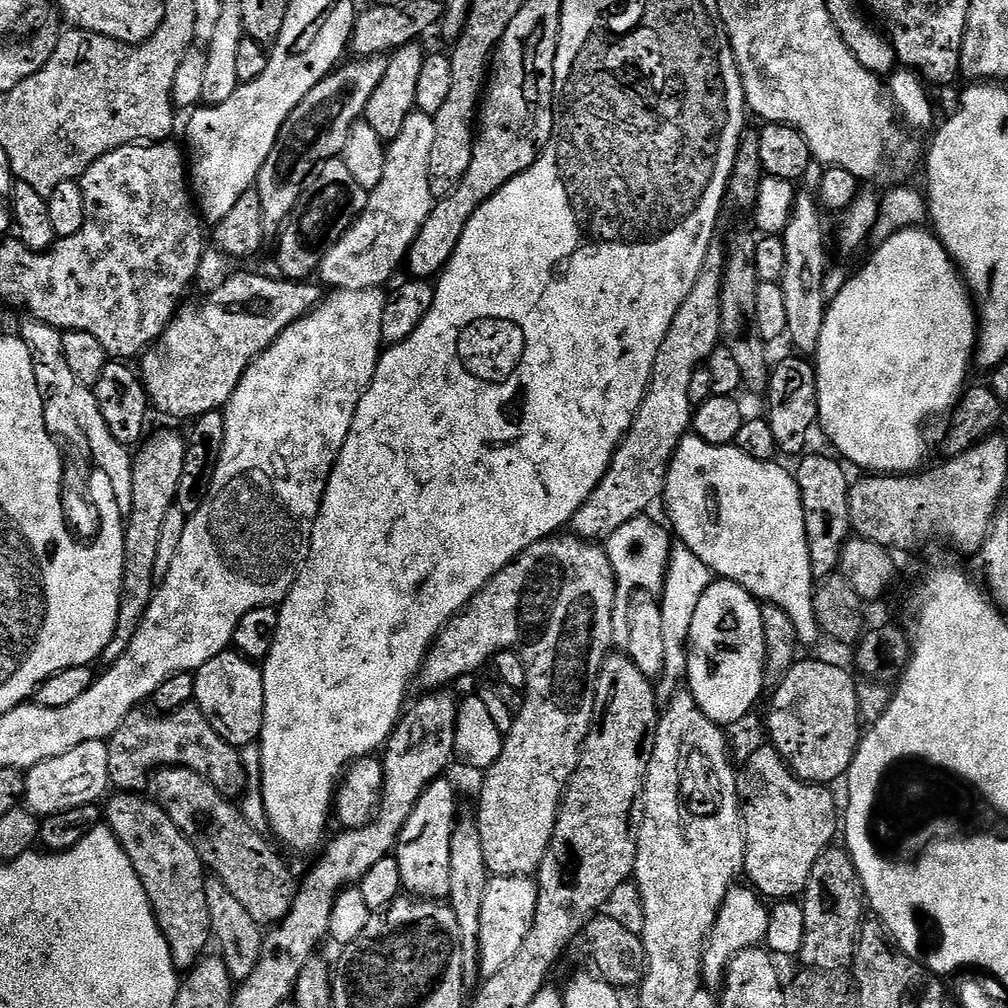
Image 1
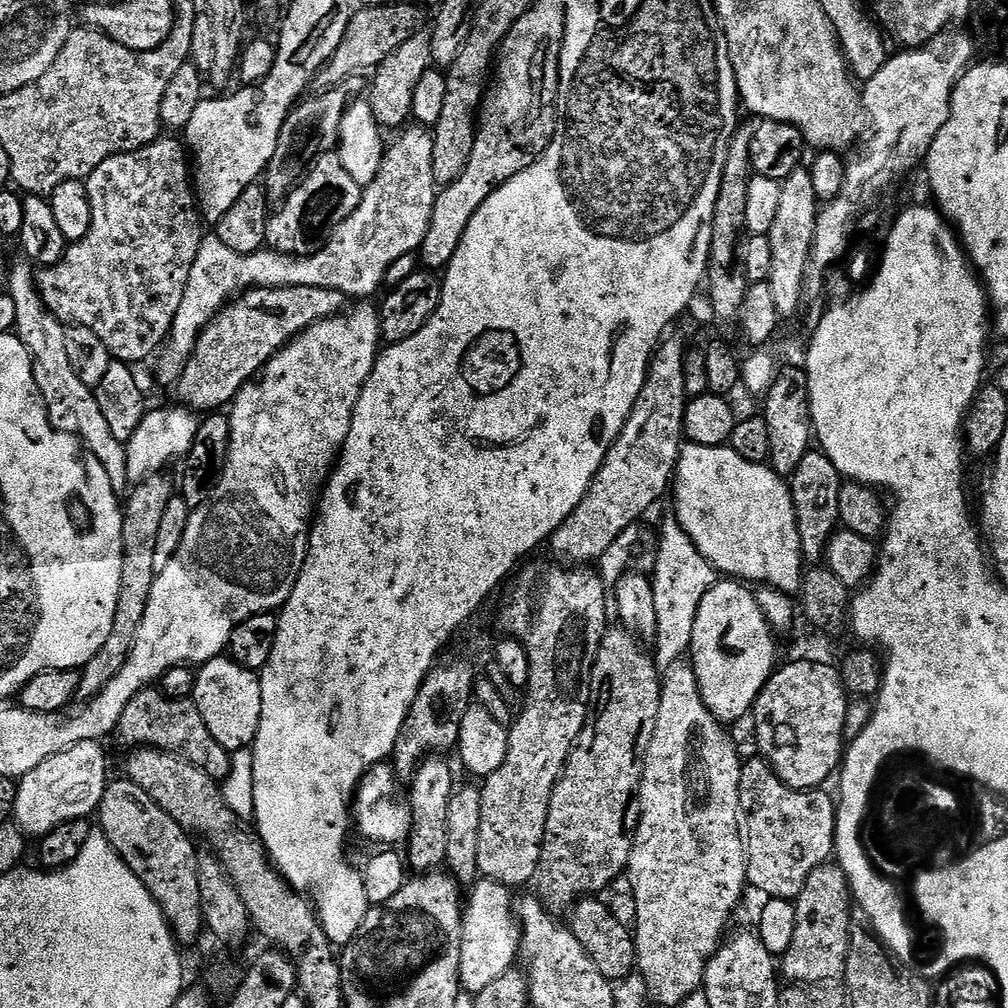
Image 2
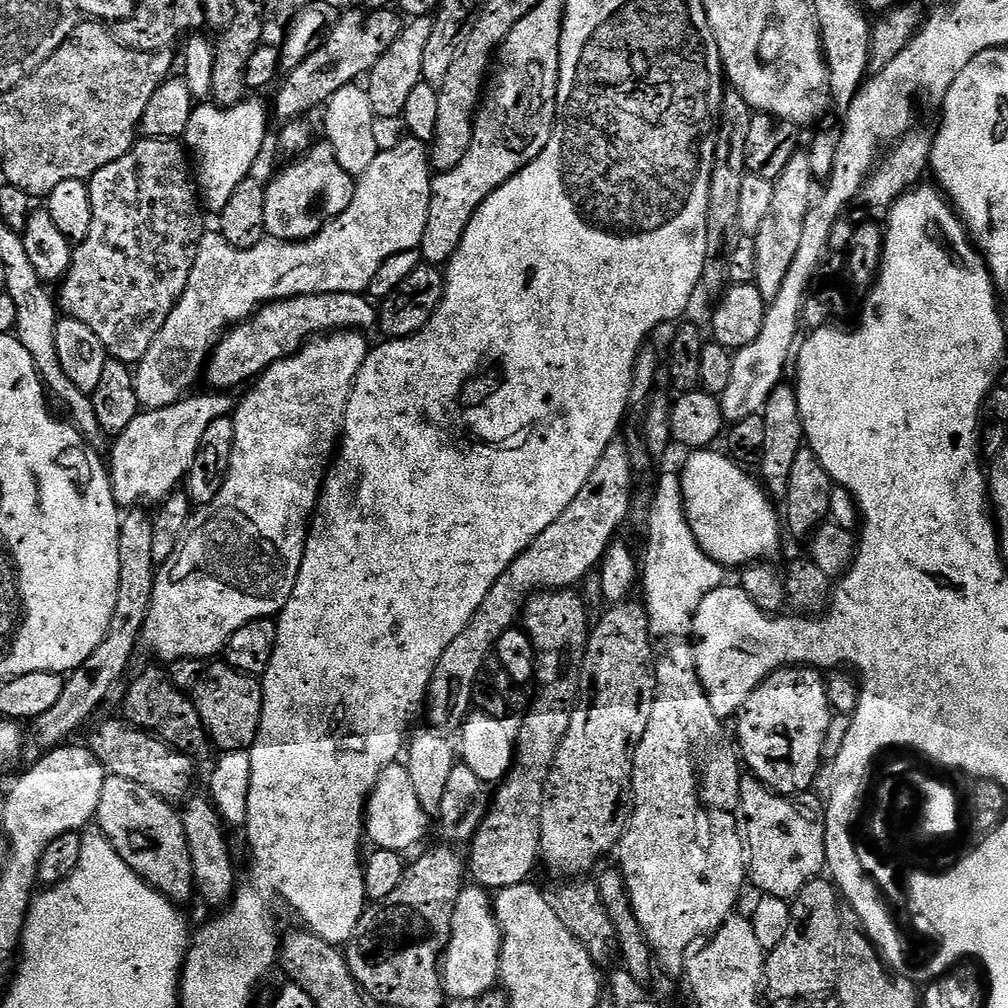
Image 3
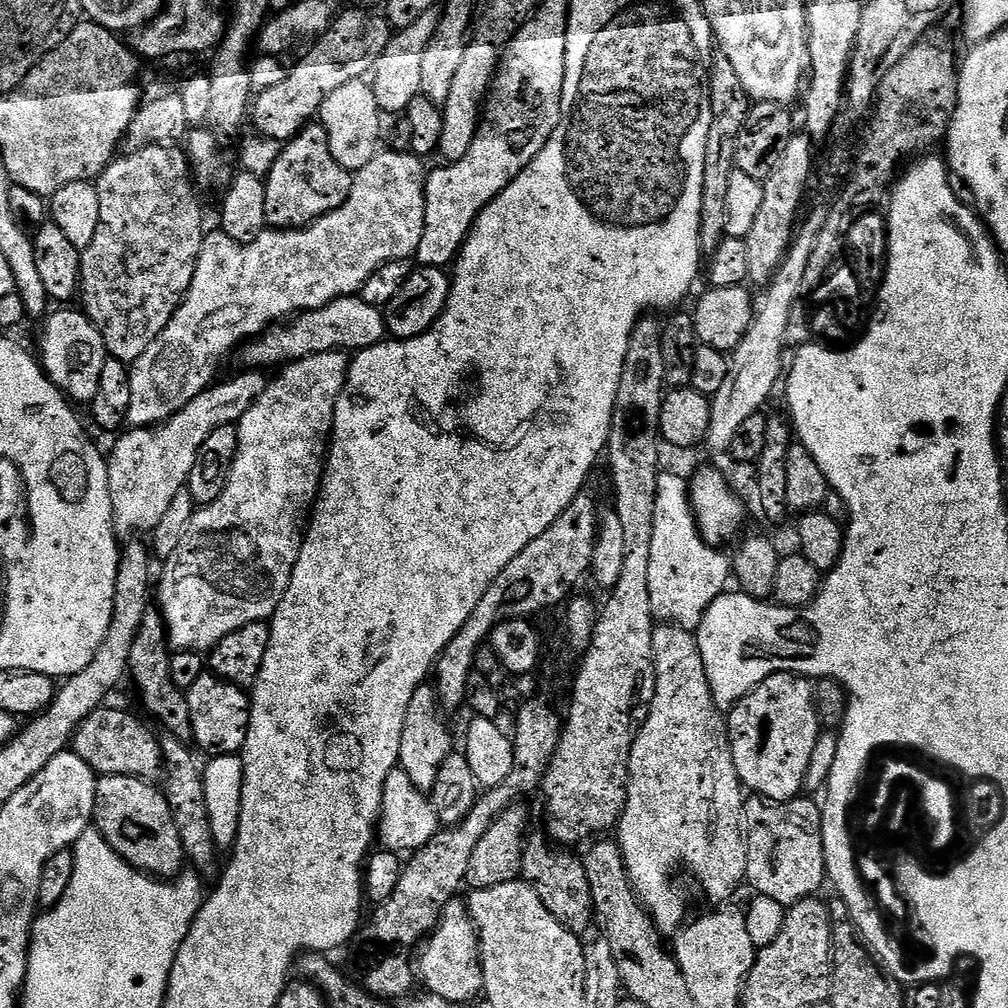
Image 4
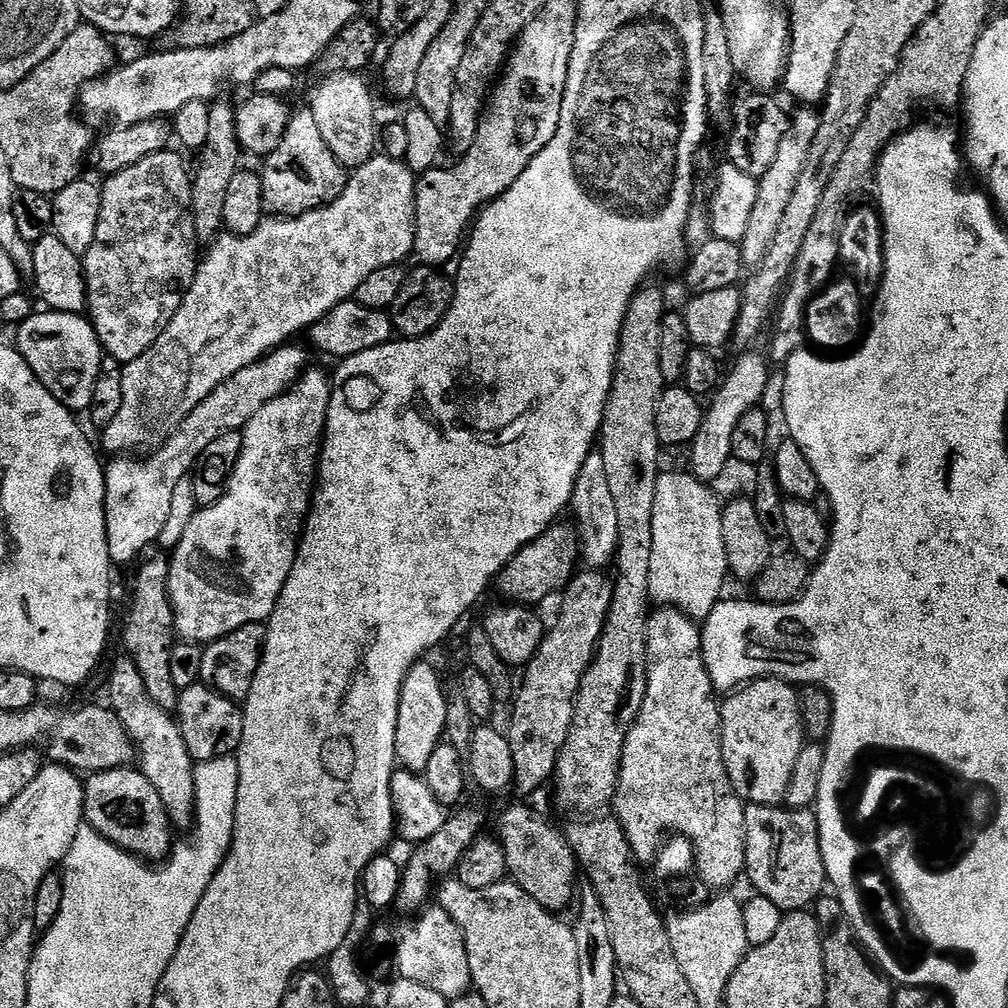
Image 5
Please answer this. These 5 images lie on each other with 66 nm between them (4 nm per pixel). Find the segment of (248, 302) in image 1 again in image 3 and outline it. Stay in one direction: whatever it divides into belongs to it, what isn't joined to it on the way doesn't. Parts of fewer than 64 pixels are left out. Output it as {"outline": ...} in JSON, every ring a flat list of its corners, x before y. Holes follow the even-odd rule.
{"outline":[[331,292,330,294,306,294,265,304,247,320,227,331,213,348,206,361,206,380,212,390,232,390,239,384,255,381,271,364,293,356,310,340,327,336,330,332,375,329,378,324,378,308,359,292]]}

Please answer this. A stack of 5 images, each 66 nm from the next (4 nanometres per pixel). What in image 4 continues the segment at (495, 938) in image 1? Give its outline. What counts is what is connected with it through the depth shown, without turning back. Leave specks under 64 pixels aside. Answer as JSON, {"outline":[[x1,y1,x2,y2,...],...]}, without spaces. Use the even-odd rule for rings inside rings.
{"outline":[[459,899,451,900,440,915,440,925,423,945,424,953,418,956,418,976,433,996,460,1006,484,987,484,976,480,965,480,937,472,917],[429,943,429,944,428,944],[428,944,428,945,427,945],[425,947,425,948,424,948]]}

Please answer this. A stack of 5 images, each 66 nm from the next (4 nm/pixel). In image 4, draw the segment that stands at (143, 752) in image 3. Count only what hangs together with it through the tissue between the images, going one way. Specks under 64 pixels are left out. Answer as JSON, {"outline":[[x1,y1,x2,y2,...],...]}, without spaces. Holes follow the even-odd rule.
{"outline":[[111,706,94,710,94,714,78,726,70,743,71,751,76,752,78,758,82,758,82,762,89,764,100,776,133,776,149,782,159,781,166,772,164,750,161,741,155,740,144,726,145,721,140,720]]}

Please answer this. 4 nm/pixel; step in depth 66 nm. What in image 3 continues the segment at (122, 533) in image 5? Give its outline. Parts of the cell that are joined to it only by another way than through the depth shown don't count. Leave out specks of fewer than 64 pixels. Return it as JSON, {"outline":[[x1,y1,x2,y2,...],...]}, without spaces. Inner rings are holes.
{"outline":[[212,390,209,396,189,395,187,398,172,404,168,408,150,408,141,411,140,415,122,430,120,436,115,437,112,448,112,472,110,471,110,494,115,498,121,509,131,510,137,506,147,505,147,500,163,502,173,492,181,487,182,481,187,477,190,466,194,462,194,454,198,450,198,442,202,434,206,434,206,426,223,416,232,416,234,400,231,395,221,394]]}

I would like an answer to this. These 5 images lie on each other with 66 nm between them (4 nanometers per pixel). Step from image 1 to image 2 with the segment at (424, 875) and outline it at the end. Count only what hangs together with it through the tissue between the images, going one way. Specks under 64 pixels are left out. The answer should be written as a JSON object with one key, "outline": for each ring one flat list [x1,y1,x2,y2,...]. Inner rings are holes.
{"outline":[[439,755,430,756,410,777,412,793,409,791,406,799,412,807,412,832,406,841,406,864,416,874,439,869,446,861,446,817,458,781,452,777,452,768,444,760,447,759]]}

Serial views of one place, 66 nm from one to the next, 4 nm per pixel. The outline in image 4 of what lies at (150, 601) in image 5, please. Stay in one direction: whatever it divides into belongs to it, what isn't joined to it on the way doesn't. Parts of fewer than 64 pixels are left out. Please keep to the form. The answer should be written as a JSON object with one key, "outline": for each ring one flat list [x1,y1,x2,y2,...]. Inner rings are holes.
{"outline":[[150,610,142,624,138,626,138,634,134,637,134,646,130,646,130,680,136,683,136,692,140,695,140,704,144,707,143,715,149,721,161,724,167,735,175,740,185,742,192,740,192,727,190,726,190,702,188,693,183,688,174,686,170,678,170,658,172,652,168,643,168,629,164,626,164,617,159,611]]}

